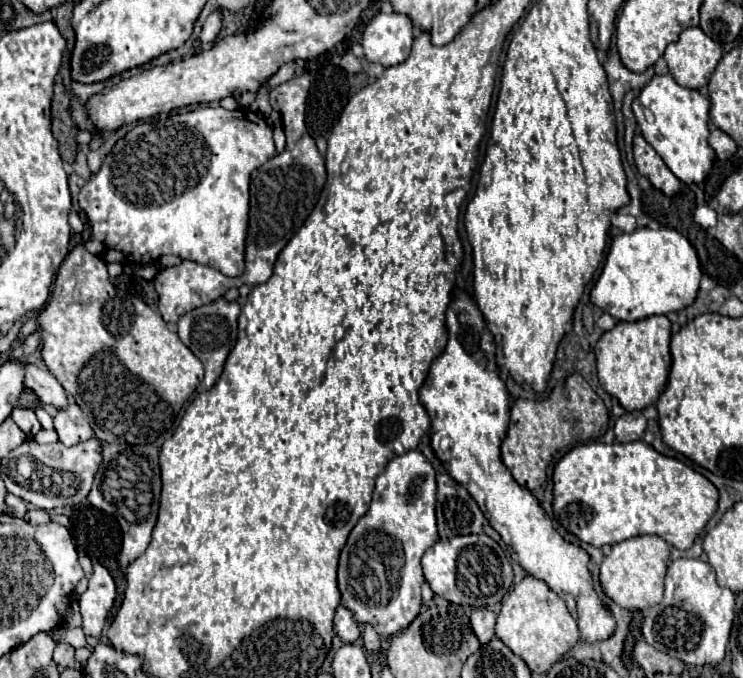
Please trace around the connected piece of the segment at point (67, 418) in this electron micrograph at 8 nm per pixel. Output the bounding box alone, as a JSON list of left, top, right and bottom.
[54,399,94,447]

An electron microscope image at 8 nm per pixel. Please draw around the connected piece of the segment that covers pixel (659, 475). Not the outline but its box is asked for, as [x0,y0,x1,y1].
[552,441,718,549]

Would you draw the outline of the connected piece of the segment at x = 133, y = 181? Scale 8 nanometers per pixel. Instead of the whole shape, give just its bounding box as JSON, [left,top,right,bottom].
[78,107,276,277]

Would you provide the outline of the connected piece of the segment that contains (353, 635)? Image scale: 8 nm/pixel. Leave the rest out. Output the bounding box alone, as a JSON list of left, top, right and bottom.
[334,605,360,643]

